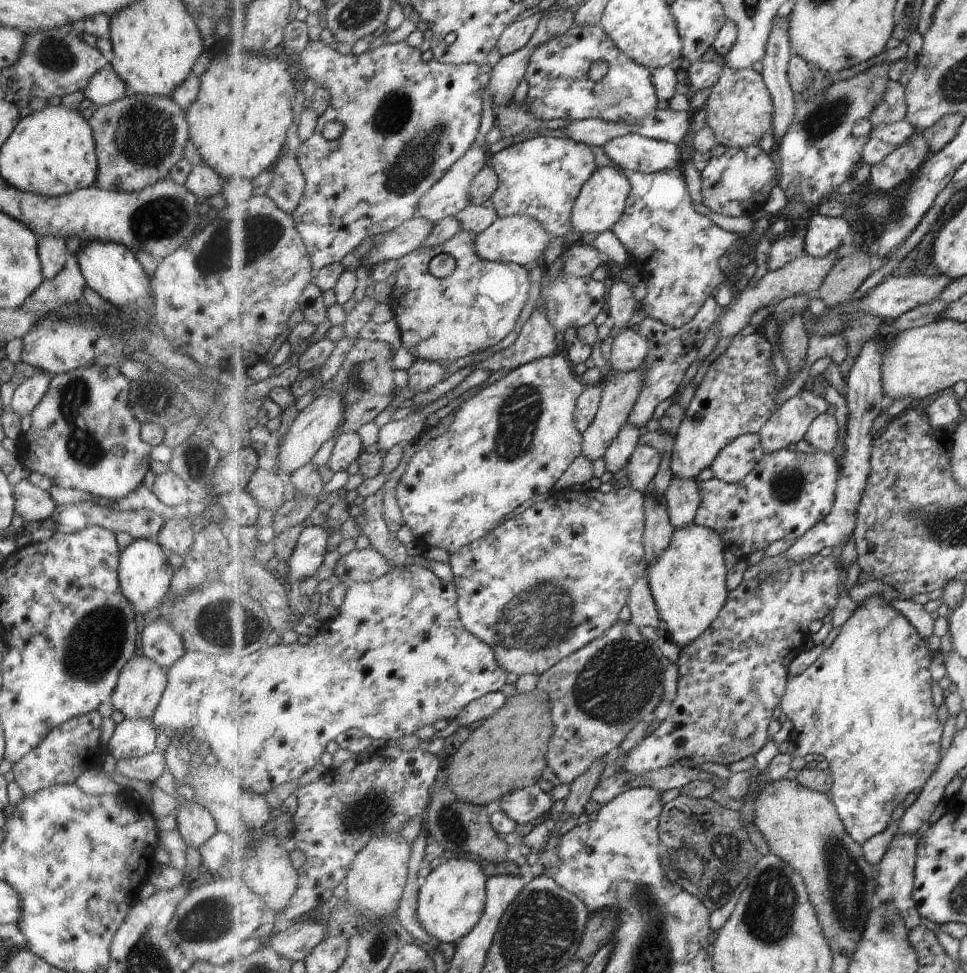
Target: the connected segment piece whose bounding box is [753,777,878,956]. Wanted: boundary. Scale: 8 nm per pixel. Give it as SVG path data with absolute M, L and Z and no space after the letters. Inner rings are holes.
M785 777L765 784L759 796L755 798L754 812L753 823L764 835L770 852L791 863L791 866L802 874L810 894L811 904L818 911L824 934L833 952L844 952L852 956L857 949L858 942L862 940L866 922L874 908L871 902L878 887L877 874L875 865L865 860L861 845L846 831L846 826L839 816L835 803L829 800L825 793L811 790L799 784L796 779L790 780Z

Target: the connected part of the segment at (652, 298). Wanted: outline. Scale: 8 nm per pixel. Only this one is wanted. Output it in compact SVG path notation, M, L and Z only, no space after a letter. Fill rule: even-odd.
M682 167L649 174L625 171L625 175L630 179L632 191L626 202L626 212L611 231L631 255L630 261L645 281L647 294L641 301L642 310L670 327L681 328L689 324L706 300L725 284L719 260L731 252L738 238L694 207Z

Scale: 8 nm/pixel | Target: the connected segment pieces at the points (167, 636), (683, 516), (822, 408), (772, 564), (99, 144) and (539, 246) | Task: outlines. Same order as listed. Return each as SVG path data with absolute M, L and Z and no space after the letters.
M157 618L141 630L141 654L159 665L163 670L168 668L184 653L181 637L171 628L169 620Z
M673 477L665 494L665 500L675 528L692 523L698 513L698 508L702 505L698 480Z
M800 391L785 401L761 429L765 453L792 448L806 437L811 423L829 410L829 403L813 391Z
M779 553L772 557L764 557L758 563L749 565L743 574L742 582L736 589L733 589L729 597L727 597L726 605L723 606L721 614L716 618L713 625L698 638L693 644L686 646L679 653L679 658L676 662L678 666L678 684L676 697L672 700L670 705L670 714L664 721L659 723L659 726L650 734L647 735L640 745L637 745L631 750L624 763L622 764L622 770L628 773L638 775L649 771L656 771L665 766L673 766L677 764L679 760L689 760L694 763L695 768L698 768L699 764L705 764L705 762L716 762L728 767L731 762L737 762L737 760L745 760L747 756L754 756L771 740L769 736L769 724L773 720L773 712L775 708L781 704L782 698L787 694L788 680L790 679L790 664L805 651L805 644L810 639L812 633L811 622L815 620L823 620L827 614L831 614L839 602L839 580L843 576L843 570L840 562L838 562L832 555L821 556L817 554L815 556L807 557L805 561L796 563L792 561L787 554Z
M128 94L98 106L87 122L92 130L96 152L94 185L100 189L136 193L167 178L171 165L184 156L188 124L184 111L169 96Z
M513 215L510 217L498 217L498 219L476 238L477 252L481 258L488 261L501 261L504 263L517 263L523 266L533 264L553 241L552 234L544 229L544 226L525 215Z

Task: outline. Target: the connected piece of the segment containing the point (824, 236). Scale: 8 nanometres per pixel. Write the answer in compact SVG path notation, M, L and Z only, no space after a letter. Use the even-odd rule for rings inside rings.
M815 212L805 226L806 254L826 257L850 239L854 227L844 217L829 217Z

